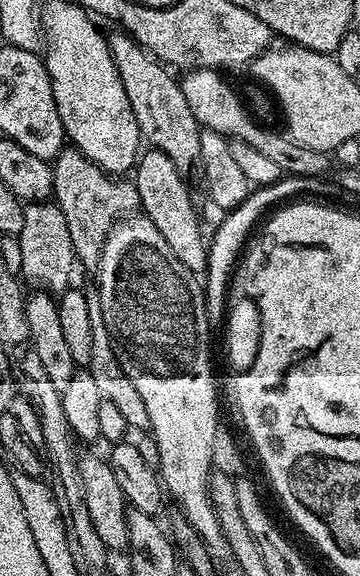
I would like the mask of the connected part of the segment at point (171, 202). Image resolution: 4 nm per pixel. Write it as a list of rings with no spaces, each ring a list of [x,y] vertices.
[[[150,147],[149,152],[142,151],[135,165],[135,173],[132,182],[139,190],[140,211],[155,222],[155,230],[163,234],[167,246],[175,250],[175,258],[192,268],[194,273],[204,273],[209,263],[209,249],[207,236],[201,233],[201,220],[193,209],[193,200],[189,197],[190,185],[184,176],[179,174],[175,162],[167,158],[159,149]]]

